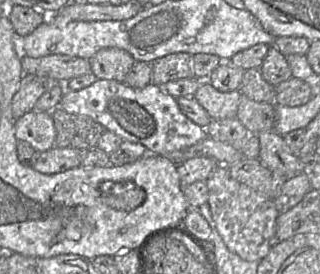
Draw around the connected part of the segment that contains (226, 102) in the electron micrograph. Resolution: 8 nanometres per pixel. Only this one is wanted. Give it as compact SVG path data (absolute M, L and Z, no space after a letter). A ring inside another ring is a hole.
M202 82L194 94L211 119L235 117L241 97L239 90L221 92L209 82Z

